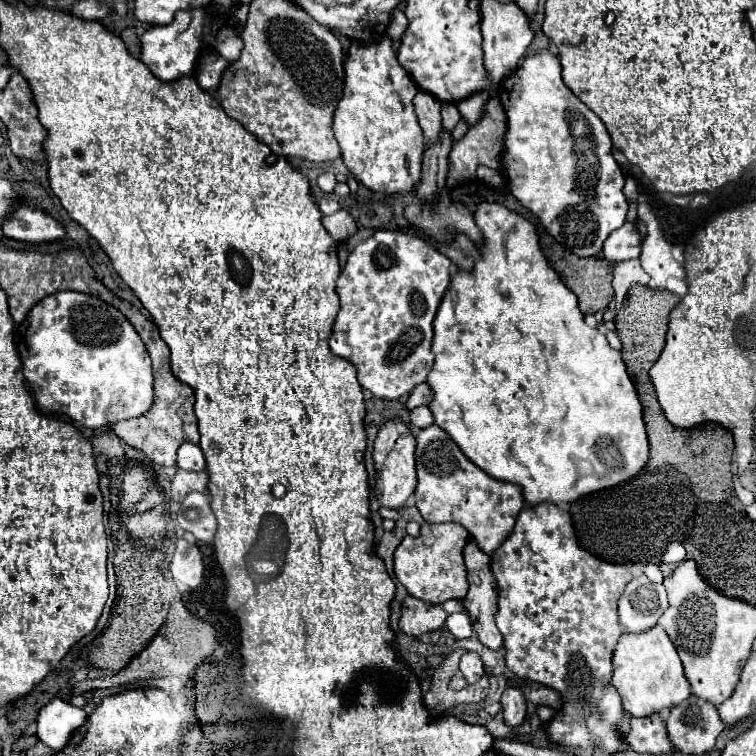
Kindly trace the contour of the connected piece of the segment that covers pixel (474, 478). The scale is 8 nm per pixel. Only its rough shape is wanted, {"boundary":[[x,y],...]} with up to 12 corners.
{"boundary":[[438,425],[416,437],[416,507],[492,555],[526,505]]}

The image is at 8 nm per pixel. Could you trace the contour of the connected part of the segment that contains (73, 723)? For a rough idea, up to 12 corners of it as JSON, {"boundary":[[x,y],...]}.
{"boundary":[[55,697],[38,714],[36,735],[60,751],[86,711]]}

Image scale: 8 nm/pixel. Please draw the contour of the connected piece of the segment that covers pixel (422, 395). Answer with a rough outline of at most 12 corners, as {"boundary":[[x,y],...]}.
{"boundary":[[426,383],[410,393],[406,407],[428,405],[432,391]]}

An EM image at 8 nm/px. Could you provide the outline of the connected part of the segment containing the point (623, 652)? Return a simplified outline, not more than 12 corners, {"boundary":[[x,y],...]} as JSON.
{"boundary":[[656,625],[624,633],[612,687],[630,717],[692,695],[680,657]]}

